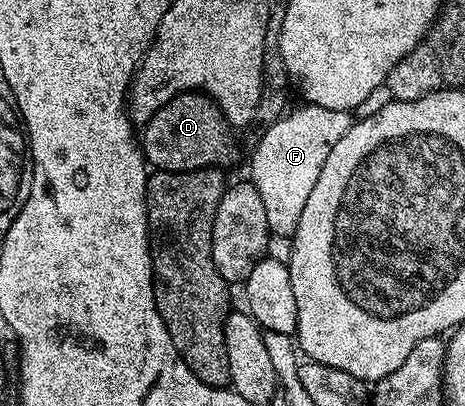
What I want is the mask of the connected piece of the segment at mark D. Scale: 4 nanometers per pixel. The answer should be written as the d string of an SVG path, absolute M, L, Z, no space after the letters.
M192 91L163 103L139 133L146 162L162 173L190 173L196 169L225 167L233 157L234 130L208 94Z

